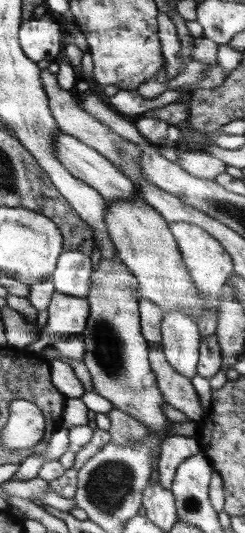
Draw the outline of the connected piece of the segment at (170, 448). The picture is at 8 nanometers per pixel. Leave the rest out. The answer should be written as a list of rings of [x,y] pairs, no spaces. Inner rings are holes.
[[[165,436],[157,458],[160,486],[171,490],[178,466],[187,458],[200,452],[199,442],[194,436]]]

